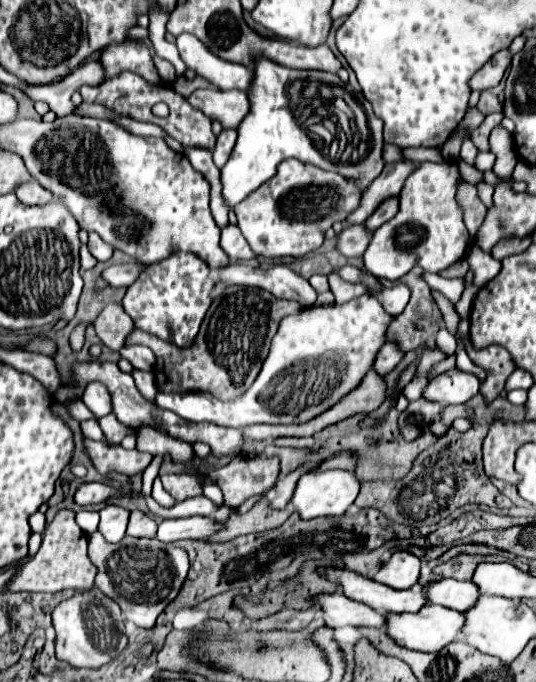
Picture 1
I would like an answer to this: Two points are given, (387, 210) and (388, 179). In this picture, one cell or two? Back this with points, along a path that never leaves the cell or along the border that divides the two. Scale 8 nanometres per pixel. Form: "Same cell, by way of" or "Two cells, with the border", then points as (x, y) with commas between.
Two cells, with the border (364, 224), (368, 217), (383, 203), (383, 200), (398, 197)

